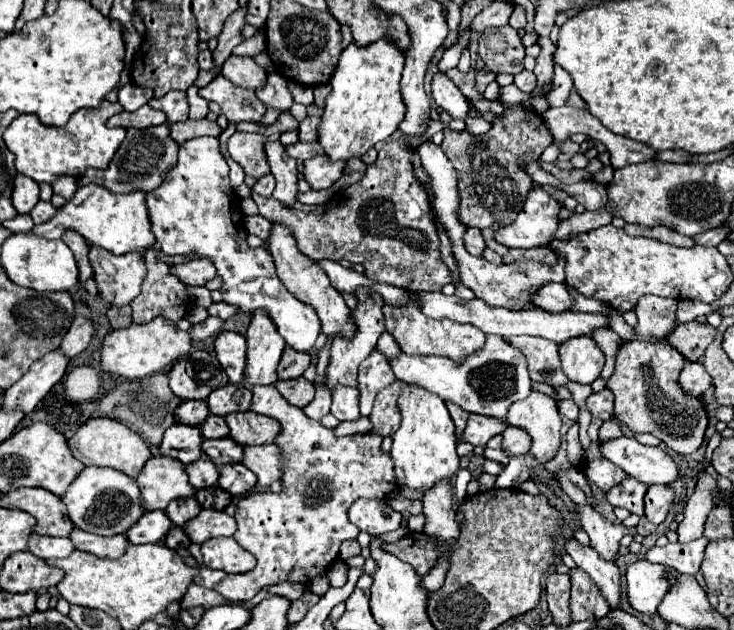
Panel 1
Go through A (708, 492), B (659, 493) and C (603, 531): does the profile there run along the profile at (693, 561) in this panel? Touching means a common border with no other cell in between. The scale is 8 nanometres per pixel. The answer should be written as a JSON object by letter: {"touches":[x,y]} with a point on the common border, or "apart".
{"A":{"touches":[691,540]},"B":"apart","C":"apart"}

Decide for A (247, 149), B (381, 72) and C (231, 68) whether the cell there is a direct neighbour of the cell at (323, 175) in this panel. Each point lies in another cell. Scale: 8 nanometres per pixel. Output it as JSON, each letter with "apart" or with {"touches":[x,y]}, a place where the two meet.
{"A":"apart","B":{"touches":[332,160]},"C":"apart"}

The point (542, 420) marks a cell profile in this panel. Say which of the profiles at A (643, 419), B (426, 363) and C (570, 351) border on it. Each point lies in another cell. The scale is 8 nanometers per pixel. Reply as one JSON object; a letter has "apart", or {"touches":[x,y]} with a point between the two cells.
{"A":"apart","B":{"touches":[516,401]},"C":"apart"}

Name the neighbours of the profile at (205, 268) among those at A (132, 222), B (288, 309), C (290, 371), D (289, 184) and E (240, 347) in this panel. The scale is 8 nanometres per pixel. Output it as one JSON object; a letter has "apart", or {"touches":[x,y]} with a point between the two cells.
{"A":"apart","B":{"touches":[212,262]},"C":"apart","D":"apart","E":"apart"}

